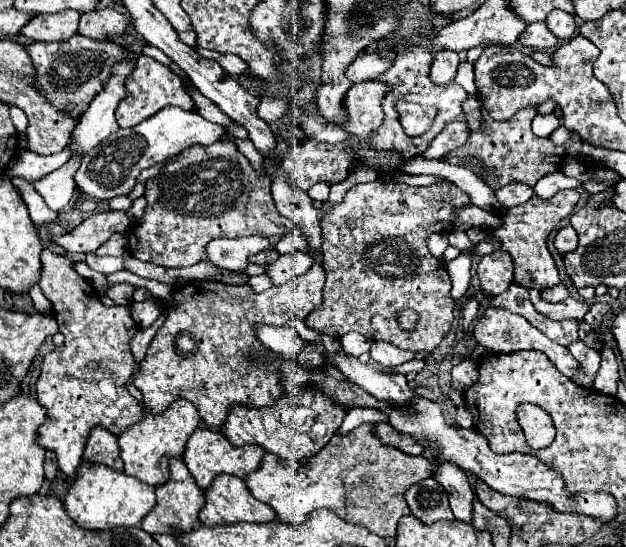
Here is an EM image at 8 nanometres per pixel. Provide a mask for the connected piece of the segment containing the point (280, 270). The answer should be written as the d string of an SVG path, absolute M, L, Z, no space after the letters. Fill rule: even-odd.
M291 252L291 254L281 254L275 262L269 264L267 276L271 276L273 284L283 284L285 280L289 282L295 276L305 274L313 266L313 260L303 254L303 252Z

